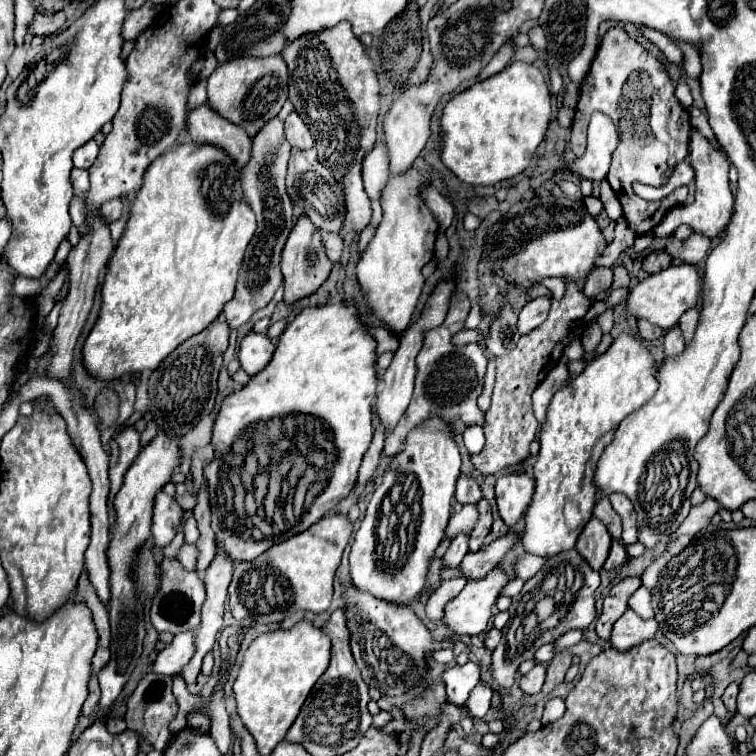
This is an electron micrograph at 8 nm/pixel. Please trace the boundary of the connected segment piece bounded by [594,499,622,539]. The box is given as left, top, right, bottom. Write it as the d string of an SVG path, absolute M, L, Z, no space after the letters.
M604 499L604 503L596 503L596 507L594 507L594 517L600 519L600 521L606 525L608 533L612 535L612 539L620 539L620 535L622 535L620 515L612 509L612 505L610 505L608 499Z

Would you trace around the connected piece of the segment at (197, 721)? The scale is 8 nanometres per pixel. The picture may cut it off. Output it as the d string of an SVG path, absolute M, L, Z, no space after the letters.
M190 713L186 727L192 729L192 731L196 731L196 733L206 735L208 729L210 729L210 719L206 715L200 715L200 713Z

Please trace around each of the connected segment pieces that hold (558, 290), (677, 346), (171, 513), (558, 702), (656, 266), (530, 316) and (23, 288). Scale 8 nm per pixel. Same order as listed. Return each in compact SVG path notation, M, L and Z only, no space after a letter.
M544 278L540 280L540 284L543 284L545 287L547 287L552 293L552 297L555 299L560 300L563 298L565 293L565 284L563 282L563 279Z
M676 325L676 327L672 327L668 333L666 333L666 337L664 337L664 357L666 359L670 359L670 357L674 357L674 355L680 355L682 351L684 351L684 339L682 339L682 335L680 335L680 327Z
M164 491L158 493L154 501L154 521L152 521L152 535L154 545L166 547L176 535L176 525L182 519L182 507L176 503L174 497L166 495Z
M554 697L546 703L543 712L543 725L554 722L564 715L564 699Z
M652 251L648 257L644 257L642 269L646 273L658 273L658 271L670 267L670 263L672 263L672 257L666 251Z
M536 297L536 299L528 301L526 307L520 311L518 331L524 335L524 333L532 331L534 327L542 325L546 321L546 317L548 317L550 305L552 305L552 297Z
M22 277L14 281L14 289L12 289L14 295L22 295L22 297L36 295L38 291L40 291L40 279L22 279Z

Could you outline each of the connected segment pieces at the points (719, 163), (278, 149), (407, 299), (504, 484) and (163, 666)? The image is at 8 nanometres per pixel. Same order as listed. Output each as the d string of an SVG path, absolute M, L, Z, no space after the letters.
M696 127L690 133L690 143L688 143L688 161L696 173L696 201L690 207L674 207L666 213L666 217L653 229L655 237L669 237L674 231L686 223L694 231L706 235L706 237L716 237L720 231L724 231L726 223L730 223L732 217L732 207L734 207L734 197L728 185L728 169L730 161L728 155L714 147L710 139L706 139Z
M280 117L270 119L254 137L252 137L252 153L248 163L242 167L242 189L248 205L256 213L258 229L246 249L246 257L240 269L238 285L234 299L224 305L224 315L230 329L238 329L244 325L254 311L264 309L274 297L276 289L282 285L280 257L288 233L292 231L292 201L286 193L286 171L290 159L290 143L284 135L284 121Z
M414 167L388 179L380 193L380 203L384 209L382 223L378 225L376 235L368 243L356 267L358 281L368 305L372 307L376 317L388 323L390 329L394 329L396 333L404 331L410 323L424 285L424 277L420 271L426 263L434 259L438 221L422 197L428 185L430 177Z
M524 473L504 475L496 481L496 503L502 521L508 527L514 527L516 521L524 515L534 493L534 479Z
M184 631L174 637L174 641L162 649L154 661L154 673L178 675L188 665L196 651L196 631Z

